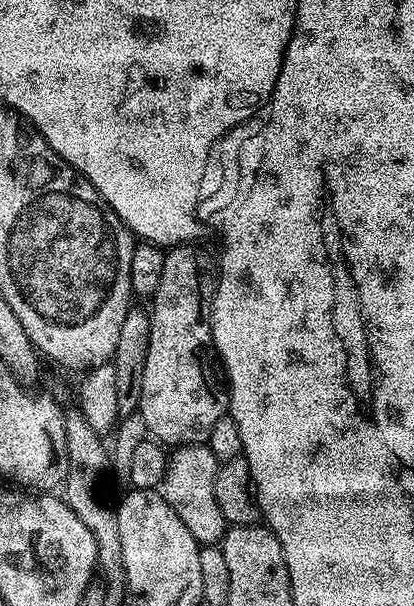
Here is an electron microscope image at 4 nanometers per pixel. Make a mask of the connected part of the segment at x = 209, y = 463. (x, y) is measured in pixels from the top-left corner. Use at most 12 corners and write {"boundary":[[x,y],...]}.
{"boundary":[[211,445],[171,451],[158,493],[201,546],[230,528],[214,500]]}

